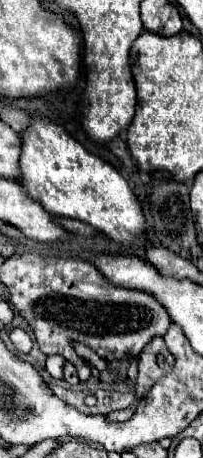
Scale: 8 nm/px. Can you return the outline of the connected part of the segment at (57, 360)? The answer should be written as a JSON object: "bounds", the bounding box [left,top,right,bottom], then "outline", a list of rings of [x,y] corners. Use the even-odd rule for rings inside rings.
{"bounds":[45,355,65,379],"outline":[[[55,355],[55,357],[47,357],[45,369],[49,371],[49,375],[61,379],[61,377],[63,377],[63,363],[65,363],[65,359],[59,357],[59,355]]]}

